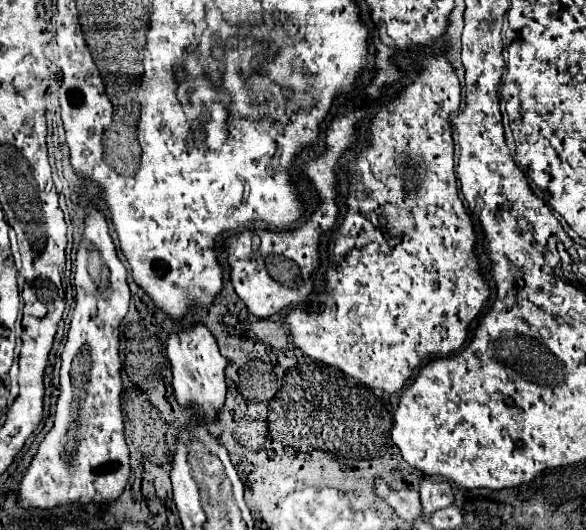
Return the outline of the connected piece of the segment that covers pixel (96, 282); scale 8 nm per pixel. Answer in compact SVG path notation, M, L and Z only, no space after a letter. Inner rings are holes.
M88 203L84 217L84 233L76 253L76 271L74 271L74 287L76 287L76 305L66 337L66 345L62 351L62 367L60 367L60 395L56 405L54 427L40 443L36 457L28 473L20 483L20 505L24 507L40 507L52 509L54 505L64 503L102 503L116 499L124 487L130 473L130 451L124 441L124 421L122 421L122 381L120 381L120 355L118 355L118 325L128 311L130 289L126 283L126 267L120 263L116 255L116 245L110 237L106 215L94 205Z

